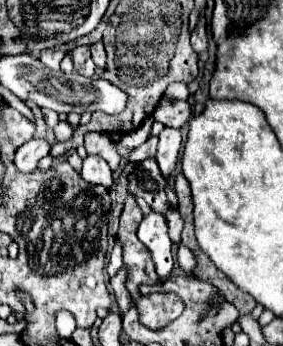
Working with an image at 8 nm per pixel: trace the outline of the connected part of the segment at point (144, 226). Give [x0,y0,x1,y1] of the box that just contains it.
[137,211,174,280]

